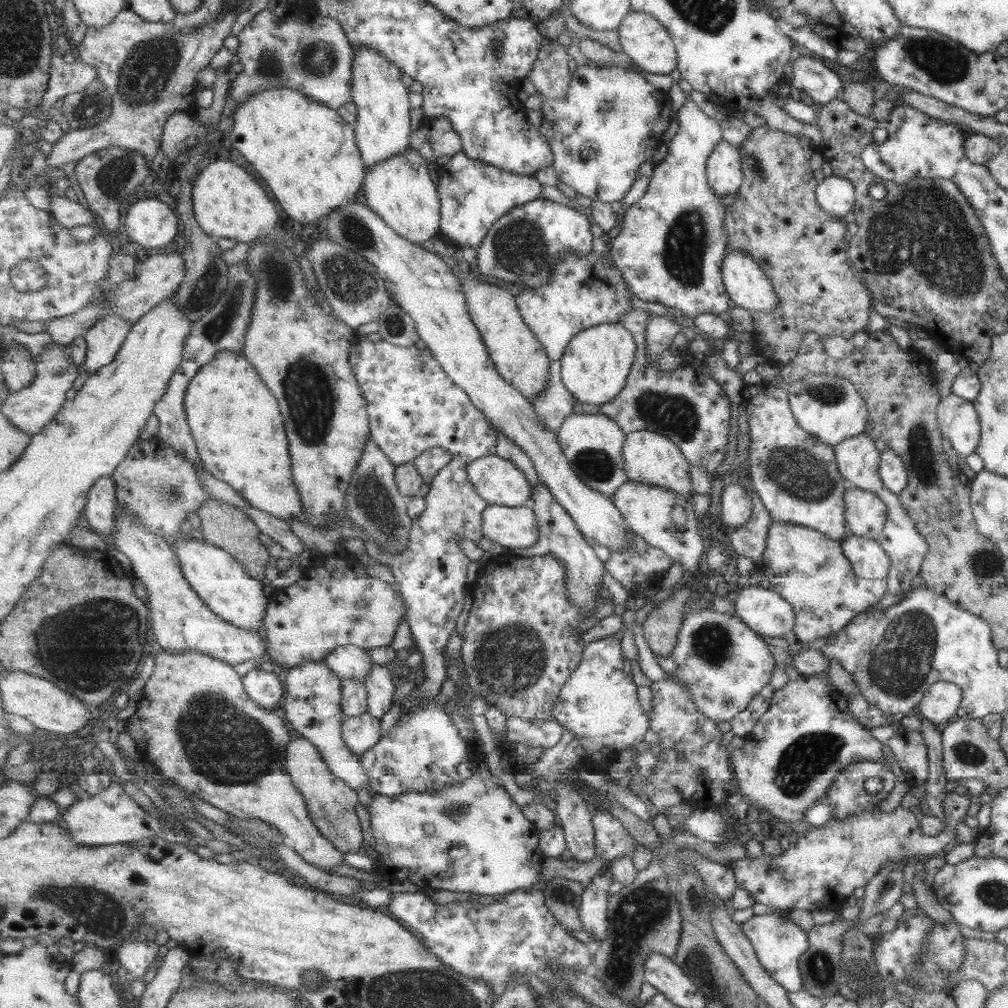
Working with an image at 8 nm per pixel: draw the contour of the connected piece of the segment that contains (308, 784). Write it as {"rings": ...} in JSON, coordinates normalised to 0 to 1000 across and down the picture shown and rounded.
{"rings":[[[294,729],[285,742],[285,763],[293,779],[302,787],[306,802],[320,828],[339,845],[356,846],[362,838],[360,816],[356,809],[356,786],[329,766],[317,743],[306,732]]]}

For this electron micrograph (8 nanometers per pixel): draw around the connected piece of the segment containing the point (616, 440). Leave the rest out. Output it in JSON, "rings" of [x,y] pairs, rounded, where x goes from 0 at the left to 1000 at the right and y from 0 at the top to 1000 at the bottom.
{"rings":[[[597,409],[564,413],[555,429],[555,437],[570,467],[592,487],[609,493],[626,473],[622,467],[619,443],[624,430],[611,417]]]}

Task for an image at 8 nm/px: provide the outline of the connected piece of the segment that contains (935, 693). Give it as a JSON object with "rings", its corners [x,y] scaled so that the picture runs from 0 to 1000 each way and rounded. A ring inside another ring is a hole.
{"rings":[[[929,676],[922,680],[910,702],[917,712],[935,721],[948,712],[954,692],[954,684],[949,679]]]}

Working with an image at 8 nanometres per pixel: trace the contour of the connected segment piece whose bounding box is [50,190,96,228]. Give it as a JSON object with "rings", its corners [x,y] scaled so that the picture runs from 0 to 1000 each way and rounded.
{"rings":[[[56,188],[51,192],[50,196],[52,196],[51,210],[56,213],[60,222],[67,226],[91,224],[93,222],[93,218],[95,218],[94,210],[89,206],[85,206],[78,199],[74,200],[69,198],[69,196],[58,194]]]}

